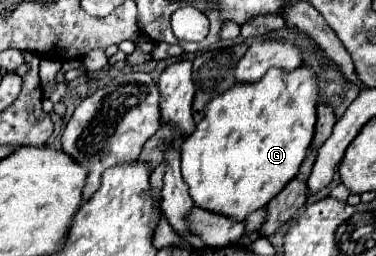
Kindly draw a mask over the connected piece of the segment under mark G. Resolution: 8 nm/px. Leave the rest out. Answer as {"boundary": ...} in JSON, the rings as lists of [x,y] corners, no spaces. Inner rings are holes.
{"boundary":[[[271,67],[257,83],[235,83],[233,87],[229,87],[225,93],[217,95],[215,99],[209,101],[209,105],[205,107],[205,117],[203,121],[195,127],[193,135],[183,143],[181,147],[181,173],[185,183],[189,185],[189,195],[193,197],[195,205],[203,207],[203,209],[219,209],[219,213],[227,213],[227,217],[235,217],[235,219],[245,219],[249,213],[265,207],[299,171],[307,149],[313,141],[315,135],[315,123],[317,123],[317,103],[319,103],[319,91],[321,91],[321,79],[317,77],[317,73],[311,67],[297,67],[293,71],[283,71],[277,67]]]}

